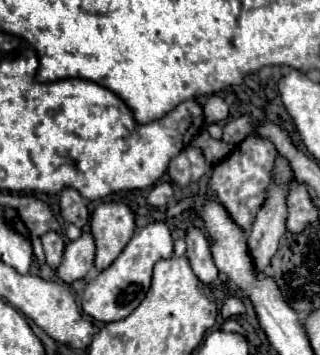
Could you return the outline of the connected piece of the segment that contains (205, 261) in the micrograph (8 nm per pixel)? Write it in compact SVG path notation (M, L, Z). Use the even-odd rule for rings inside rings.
M190 226L188 228L188 234L186 234L186 258L196 274L196 278L202 282L202 284L210 284L212 280L218 278L218 268L214 264L214 258L212 258L212 252L210 252L210 242L206 238L206 234L196 228L196 226Z

